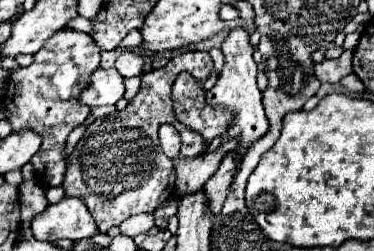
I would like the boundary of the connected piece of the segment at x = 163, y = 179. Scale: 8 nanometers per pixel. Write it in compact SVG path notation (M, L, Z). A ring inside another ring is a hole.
M209 52L179 54L161 70L151 70L143 76L139 94L127 104L123 112L107 118L97 118L87 126L81 142L67 158L67 172L63 188L67 196L81 198L95 218L97 230L107 232L119 226L129 216L139 212L155 212L175 190L173 160L167 158L159 146L157 132L161 124L179 124L173 114L171 86L181 72L189 72L201 84L213 70Z

